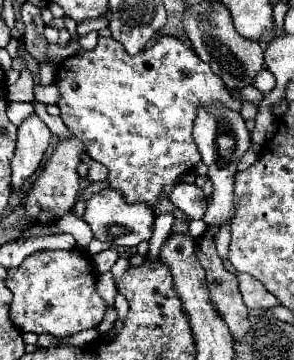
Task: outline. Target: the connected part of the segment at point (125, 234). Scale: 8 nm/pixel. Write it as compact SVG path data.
M101 190L85 200L85 214L83 220L93 230L95 238L113 246L137 246L143 240L149 240L153 234L155 214L147 208L147 204L129 204L117 190Z

